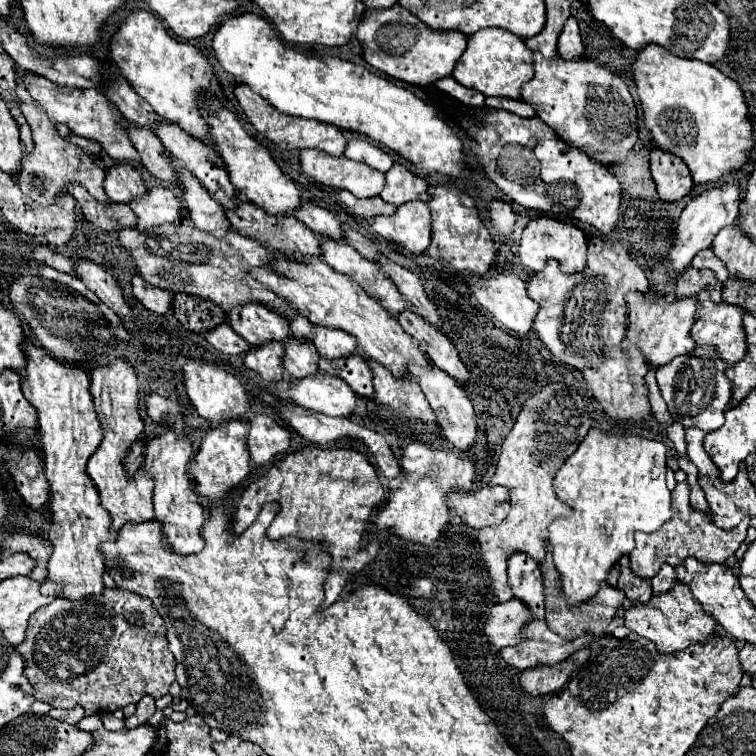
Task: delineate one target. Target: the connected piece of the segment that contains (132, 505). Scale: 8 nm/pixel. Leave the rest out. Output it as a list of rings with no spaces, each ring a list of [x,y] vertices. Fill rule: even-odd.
[[[127,357],[115,359],[111,365],[97,365],[91,371],[91,393],[95,401],[95,409],[103,427],[103,441],[97,451],[91,455],[87,463],[87,473],[101,493],[101,503],[111,515],[111,527],[115,531],[121,529],[123,523],[141,523],[153,519],[153,483],[155,479],[145,471],[145,467],[137,469],[133,477],[127,475],[127,467],[123,465],[131,445],[145,441],[143,427],[145,423],[139,417],[139,385],[137,375],[133,371],[133,363]]]

